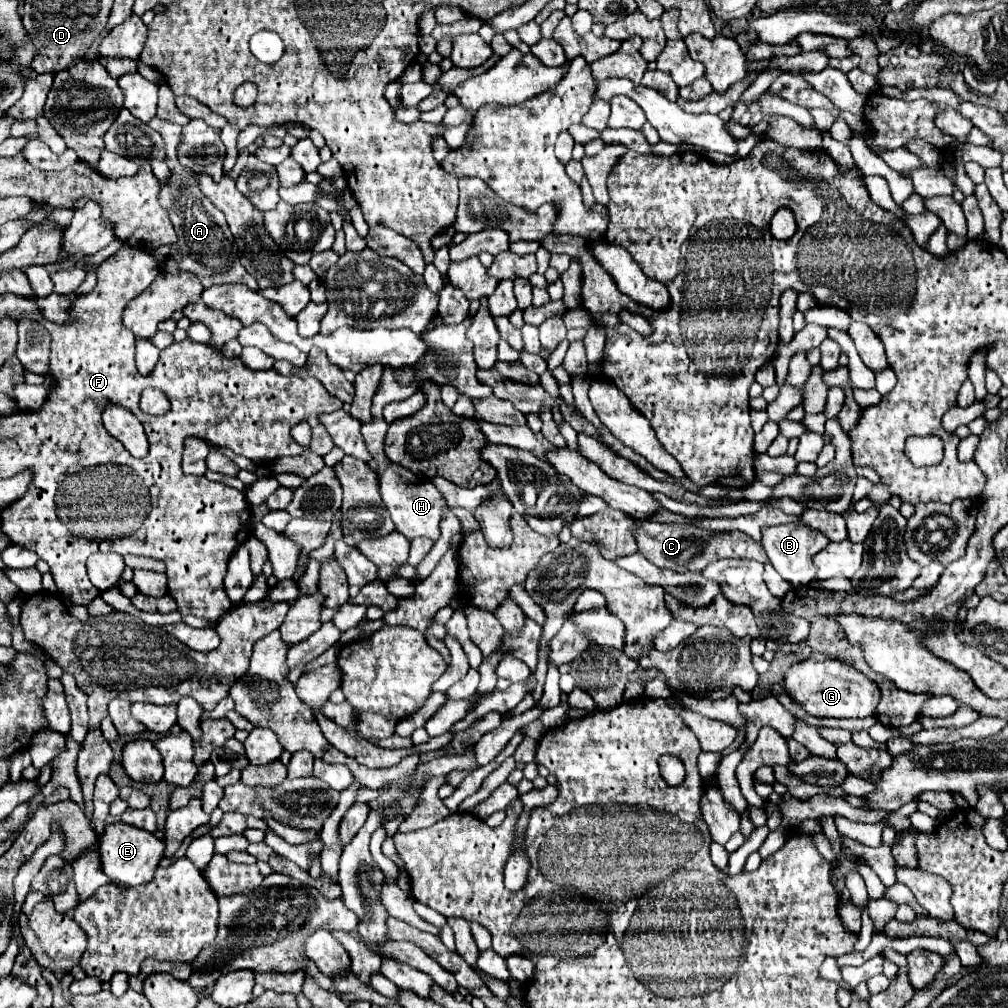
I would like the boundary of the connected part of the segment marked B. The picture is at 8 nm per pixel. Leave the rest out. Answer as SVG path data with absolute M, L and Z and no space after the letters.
M786 523L786 525L774 525L774 527L762 529L762 545L764 545L764 551L770 559L770 563L794 587L808 585L816 577L816 567L812 563L812 557L818 551L822 551L828 543L830 543L830 539L824 533L812 529L804 523Z

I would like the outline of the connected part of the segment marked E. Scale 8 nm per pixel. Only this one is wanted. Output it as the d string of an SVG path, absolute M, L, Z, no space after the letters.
M110 823L106 825L104 835L100 837L100 861L102 871L110 877L118 887L138 887L146 885L154 879L156 867L164 859L164 843L156 839L152 833L136 829L126 823Z

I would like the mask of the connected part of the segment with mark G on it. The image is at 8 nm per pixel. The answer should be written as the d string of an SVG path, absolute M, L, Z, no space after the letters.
M806 659L792 665L784 677L784 691L790 695L794 703L798 703L802 709L806 709L806 713L814 717L838 717L838 719L870 717L876 713L876 705L880 699L876 683L872 683L854 667L834 659L824 661Z

